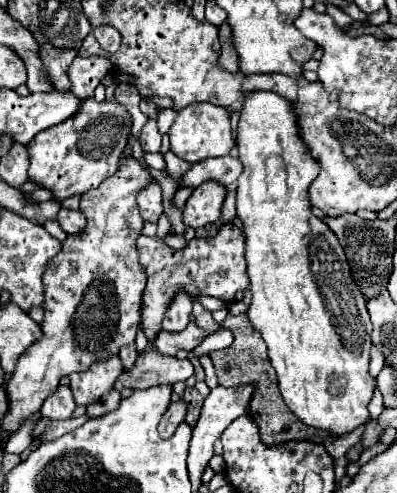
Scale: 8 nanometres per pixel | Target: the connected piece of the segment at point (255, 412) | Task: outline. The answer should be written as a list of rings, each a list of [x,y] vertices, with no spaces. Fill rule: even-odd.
[[[229,314],[225,318],[225,322],[221,322],[219,326],[231,330],[233,338],[235,338],[229,348],[209,352],[209,356],[215,364],[219,386],[229,386],[229,388],[237,388],[241,384],[253,384],[255,386],[255,394],[253,394],[253,400],[251,400],[251,406],[249,406],[249,416],[259,426],[261,440],[265,444],[281,444],[281,442],[289,442],[289,440],[307,440],[309,436],[317,434],[315,428],[307,428],[301,420],[295,420],[295,414],[283,404],[283,398],[281,398],[279,388],[277,388],[275,370],[269,364],[265,340],[251,326],[247,314],[239,314],[239,316]]]

